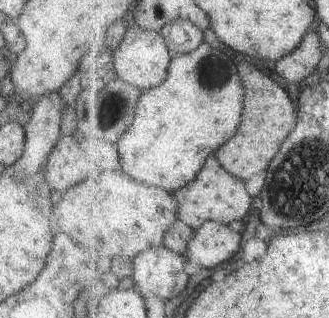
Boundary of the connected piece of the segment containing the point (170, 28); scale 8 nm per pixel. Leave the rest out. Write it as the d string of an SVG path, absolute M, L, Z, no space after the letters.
M185 18L166 23L160 33L174 56L191 53L204 42L203 30Z

